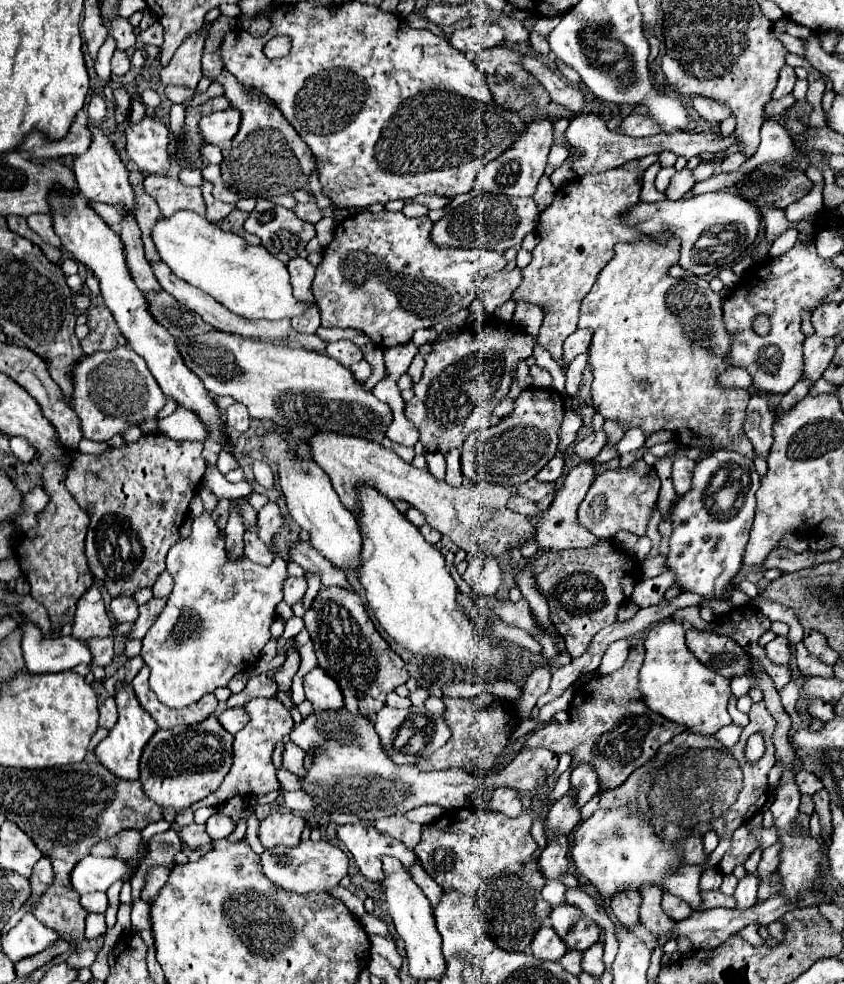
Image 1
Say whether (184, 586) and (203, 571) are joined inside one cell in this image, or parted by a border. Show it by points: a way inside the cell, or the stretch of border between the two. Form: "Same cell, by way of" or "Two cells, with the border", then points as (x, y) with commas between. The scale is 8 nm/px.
Same cell, by way of (192, 578)

